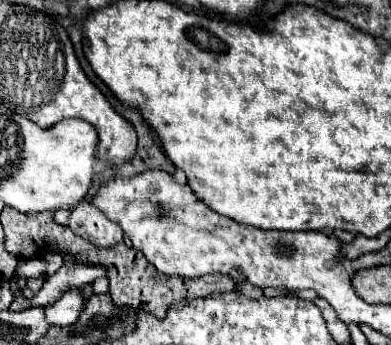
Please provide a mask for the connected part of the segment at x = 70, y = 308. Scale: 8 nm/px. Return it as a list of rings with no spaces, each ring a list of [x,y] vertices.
[[[69,289],[67,293],[61,295],[61,299],[57,303],[45,307],[47,321],[51,325],[59,325],[59,327],[71,325],[77,321],[79,311],[83,309],[83,303],[85,303],[85,299],[81,297],[79,289]]]

